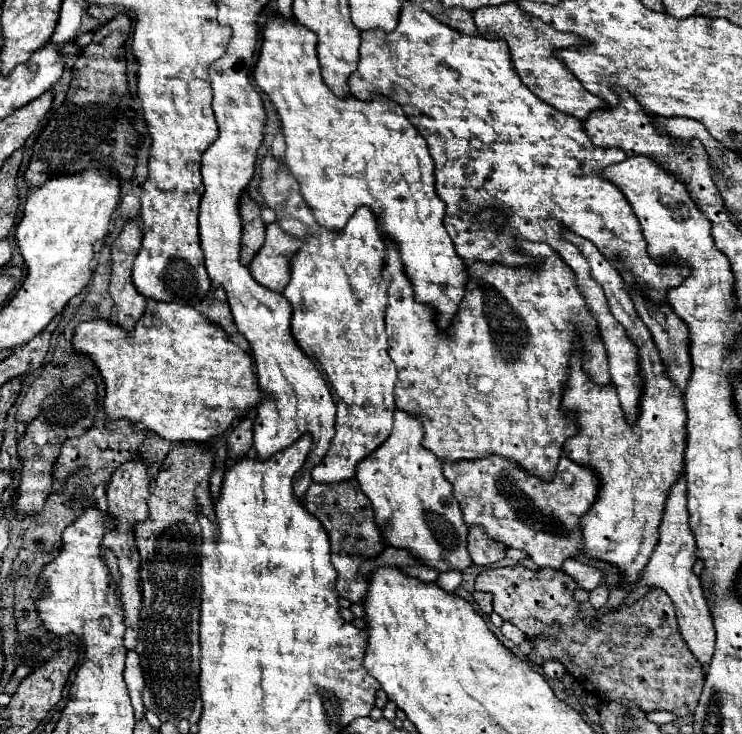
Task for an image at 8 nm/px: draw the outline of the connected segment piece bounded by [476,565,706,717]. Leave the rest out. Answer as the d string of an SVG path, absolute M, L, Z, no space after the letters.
M522 565L484 569L476 575L476 589L492 595L494 611L504 619L516 625L526 639L532 643L530 661L542 665L544 661L560 661L566 671L584 687L586 693L596 697L598 701L616 701L616 703L636 703L640 711L670 711L676 717L690 715L702 693L704 685L704 667L690 653L686 641L678 631L678 621L674 615L674 607L670 597L662 589L650 589L640 601L634 605L622 603L614 611L604 617L582 617L578 609L578 601L574 599L574 591L578 583L564 573L562 569L526 569Z

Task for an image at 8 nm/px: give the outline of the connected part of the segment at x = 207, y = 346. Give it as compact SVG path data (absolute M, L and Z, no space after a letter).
M148 299L144 315L128 333L118 323L104 317L82 321L72 337L72 349L92 359L98 367L104 385L104 413L108 421L128 419L132 423L144 423L146 429L158 433L170 443L208 441L230 429L234 417L244 417L258 405L262 393L256 383L252 359L238 345L234 345L222 327L204 319L202 313L188 305L160 303Z

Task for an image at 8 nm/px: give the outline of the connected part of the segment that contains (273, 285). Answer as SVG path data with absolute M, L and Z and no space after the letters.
M278 223L266 225L266 239L250 261L252 277L270 291L282 293L290 281L290 257L300 249L300 241L288 237Z

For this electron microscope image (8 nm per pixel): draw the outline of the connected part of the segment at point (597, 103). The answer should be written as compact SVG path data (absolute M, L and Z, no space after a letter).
M506 3L506 5L496 5L496 7L490 5L490 7L484 7L484 9L478 9L474 13L474 21L476 21L478 33L482 37L504 39L508 43L512 63L514 63L514 69L516 69L518 77L542 101L550 103L558 111L564 111L566 115L578 117L580 121L584 121L590 111L606 105L600 97L588 93L582 87L582 83L562 65L562 61L558 61L554 57L554 49L565 49L570 45L576 45L578 37L574 37L572 33L560 33L560 31L542 23L536 17L534 19L526 17L526 13L522 13L516 3Z

